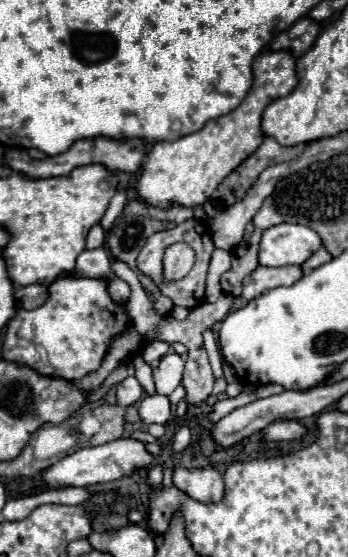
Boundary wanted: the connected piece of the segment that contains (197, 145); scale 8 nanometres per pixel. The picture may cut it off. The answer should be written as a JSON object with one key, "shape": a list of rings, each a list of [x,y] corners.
{"shape":[[[262,52],[256,56],[252,64],[254,82],[242,104],[226,116],[220,116],[210,128],[210,122],[194,134],[182,136],[176,142],[156,142],[146,156],[142,176],[136,184],[136,196],[150,206],[158,206],[168,210],[172,206],[194,208],[204,204],[216,186],[242,162],[246,160],[264,140],[264,132],[260,128],[264,108],[280,98],[288,96],[296,84],[296,60],[290,52]]]}

